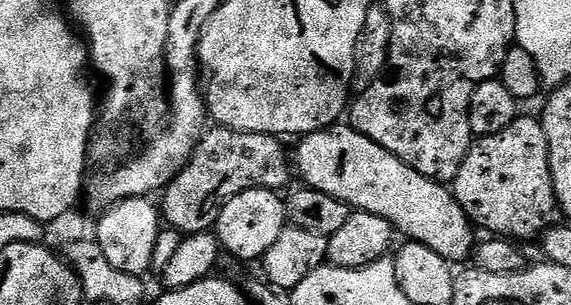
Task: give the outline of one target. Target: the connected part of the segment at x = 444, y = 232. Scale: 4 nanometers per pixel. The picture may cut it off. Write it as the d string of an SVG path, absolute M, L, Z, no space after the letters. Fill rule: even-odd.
M347 123L309 133L296 145L293 165L306 188L325 191L325 195L341 199L360 213L381 215L396 234L404 233L404 238L437 251L449 262L458 263L472 256L476 230L446 184L421 175Z

